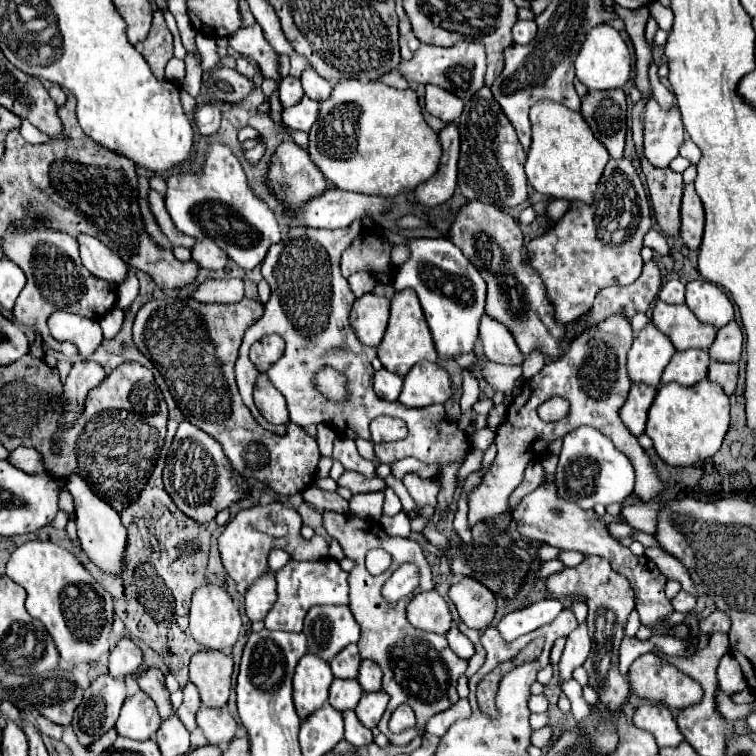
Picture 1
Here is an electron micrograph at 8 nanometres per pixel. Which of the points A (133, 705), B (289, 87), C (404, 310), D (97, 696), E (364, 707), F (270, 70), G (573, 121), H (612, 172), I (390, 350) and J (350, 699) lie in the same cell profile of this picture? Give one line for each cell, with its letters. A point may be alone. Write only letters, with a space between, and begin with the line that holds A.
A
B
C I
D
E
F
G
H
J

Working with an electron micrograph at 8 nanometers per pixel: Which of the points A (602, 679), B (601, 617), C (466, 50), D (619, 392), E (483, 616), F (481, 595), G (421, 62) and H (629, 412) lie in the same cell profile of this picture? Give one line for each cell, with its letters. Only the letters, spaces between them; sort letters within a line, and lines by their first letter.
A B
C G
D
E F
H

